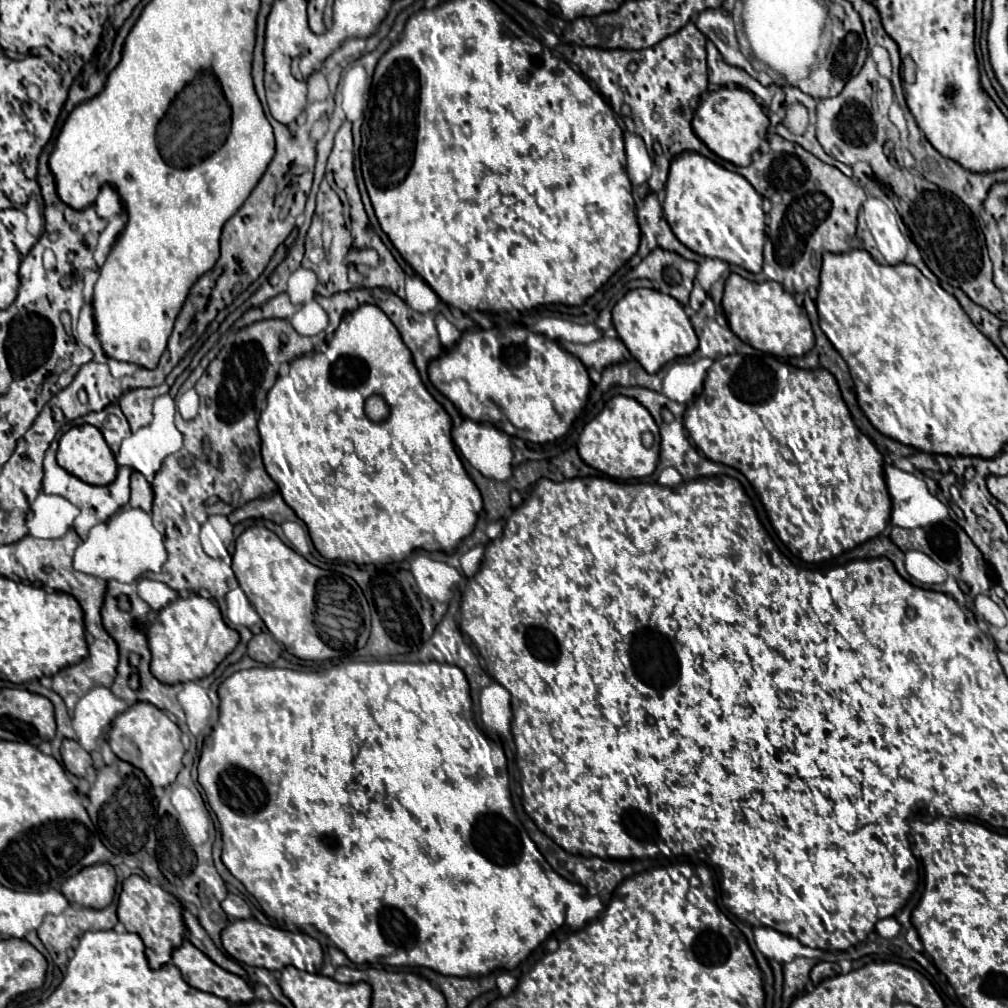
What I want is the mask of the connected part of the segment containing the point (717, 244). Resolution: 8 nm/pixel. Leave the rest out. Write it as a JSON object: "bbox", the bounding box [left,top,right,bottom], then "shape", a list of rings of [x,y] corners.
{"bbox":[663,152,765,274],"shape":[[[683,152],[671,162],[663,212],[679,242],[695,254],[719,258],[759,274],[763,270],[765,242],[765,212],[761,202],[763,198],[741,174],[721,168],[697,152]]]}

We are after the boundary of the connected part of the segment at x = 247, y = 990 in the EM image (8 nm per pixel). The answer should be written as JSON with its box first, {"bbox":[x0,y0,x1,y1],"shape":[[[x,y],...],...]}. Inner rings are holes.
{"bbox":[173,940,255,1004],"shape":[[[189,940],[173,952],[173,964],[181,970],[183,980],[197,990],[215,994],[229,1004],[249,1004],[255,1000],[253,988],[241,976],[217,966]]]}

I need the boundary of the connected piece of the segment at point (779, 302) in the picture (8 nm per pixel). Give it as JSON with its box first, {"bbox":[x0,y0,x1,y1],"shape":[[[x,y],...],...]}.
{"bbox":[723,274,815,356],"shape":[[[731,274],[725,282],[723,310],[729,328],[749,346],[773,356],[803,356],[815,346],[815,336],[807,312],[795,304],[795,298],[783,290],[779,282],[753,284],[739,274]]]}

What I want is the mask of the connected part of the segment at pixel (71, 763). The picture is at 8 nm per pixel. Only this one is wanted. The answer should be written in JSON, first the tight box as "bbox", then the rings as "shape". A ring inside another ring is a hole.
{"bbox":[61,740,93,778],"shape":[[[65,740],[63,742],[63,746],[61,746],[61,758],[63,758],[63,764],[65,764],[67,772],[73,774],[75,778],[87,778],[89,768],[93,766],[91,754],[85,752],[79,746],[79,742],[75,742],[75,740]]]}

